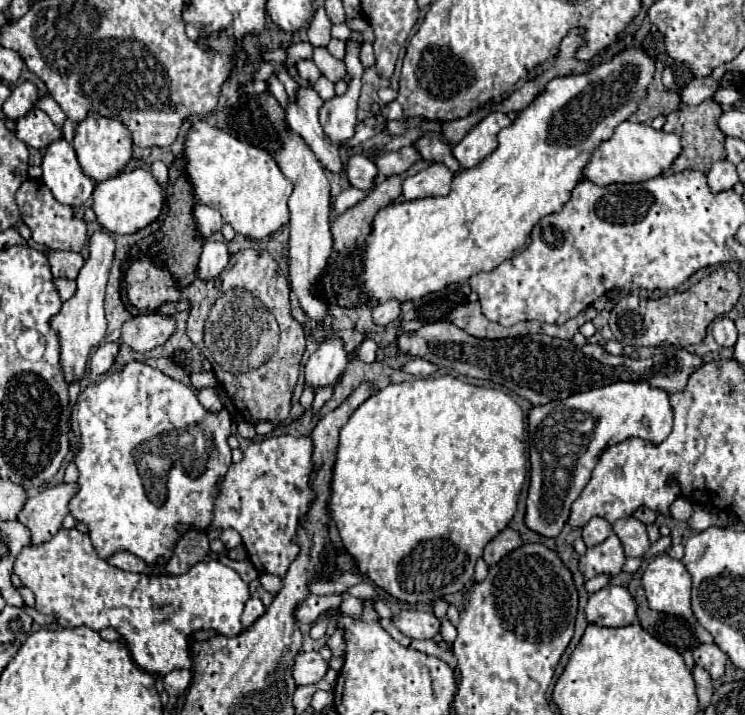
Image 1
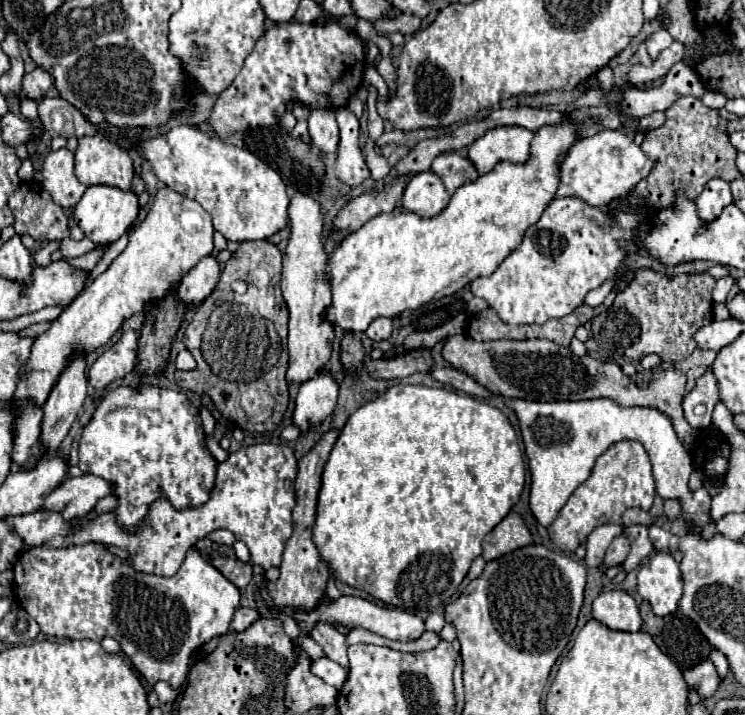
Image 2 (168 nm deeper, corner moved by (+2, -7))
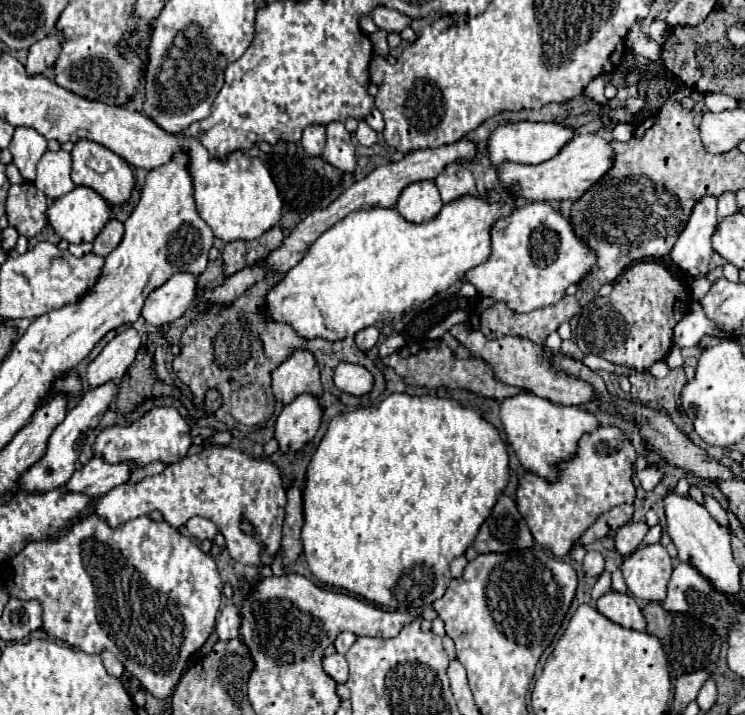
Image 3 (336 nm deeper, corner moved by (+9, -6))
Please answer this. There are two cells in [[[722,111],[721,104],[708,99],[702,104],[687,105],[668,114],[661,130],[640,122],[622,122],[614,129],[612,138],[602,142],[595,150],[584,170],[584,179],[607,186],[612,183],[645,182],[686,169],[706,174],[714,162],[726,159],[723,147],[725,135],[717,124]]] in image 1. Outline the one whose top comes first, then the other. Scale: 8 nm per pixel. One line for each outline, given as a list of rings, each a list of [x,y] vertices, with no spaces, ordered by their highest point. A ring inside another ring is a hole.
[[[708,99],[702,104],[684,106],[684,108],[675,110],[666,116],[666,123],[661,129],[664,132],[678,134],[682,139],[683,149],[678,159],[674,160],[672,166],[665,170],[663,175],[670,175],[686,169],[700,170],[706,174],[714,162],[726,159],[725,148],[723,147],[725,135],[717,124],[722,111],[724,108],[721,104],[717,104],[713,99]]]
[[[622,122],[614,129],[612,138],[602,142],[595,150],[584,170],[584,179],[601,186],[645,182],[663,175],[674,160],[678,159],[682,149],[682,139],[678,134],[657,130],[652,125],[640,122]]]

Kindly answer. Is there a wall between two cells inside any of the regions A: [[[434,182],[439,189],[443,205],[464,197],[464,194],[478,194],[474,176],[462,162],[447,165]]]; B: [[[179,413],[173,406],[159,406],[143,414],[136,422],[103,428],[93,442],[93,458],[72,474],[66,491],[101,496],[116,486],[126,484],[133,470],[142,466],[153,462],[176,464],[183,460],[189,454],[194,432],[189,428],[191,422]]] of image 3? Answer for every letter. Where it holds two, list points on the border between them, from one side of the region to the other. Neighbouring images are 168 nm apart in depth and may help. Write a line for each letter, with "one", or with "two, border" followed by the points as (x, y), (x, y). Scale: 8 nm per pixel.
A: one
B: two, border (93, 456), (100, 456), (109, 463), (124, 461), (133, 469)

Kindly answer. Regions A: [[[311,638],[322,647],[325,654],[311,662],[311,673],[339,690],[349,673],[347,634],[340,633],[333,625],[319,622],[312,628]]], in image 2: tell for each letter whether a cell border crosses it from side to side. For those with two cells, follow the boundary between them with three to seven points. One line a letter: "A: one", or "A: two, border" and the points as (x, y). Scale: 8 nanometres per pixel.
A: two, border (324, 656), (336, 661), (348, 668)

